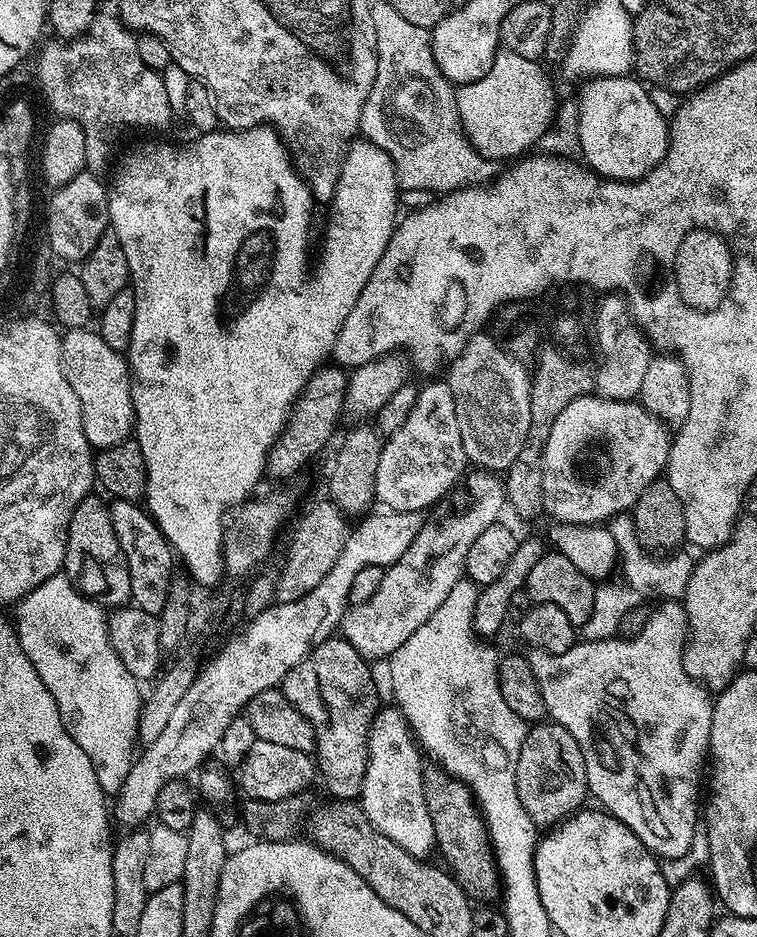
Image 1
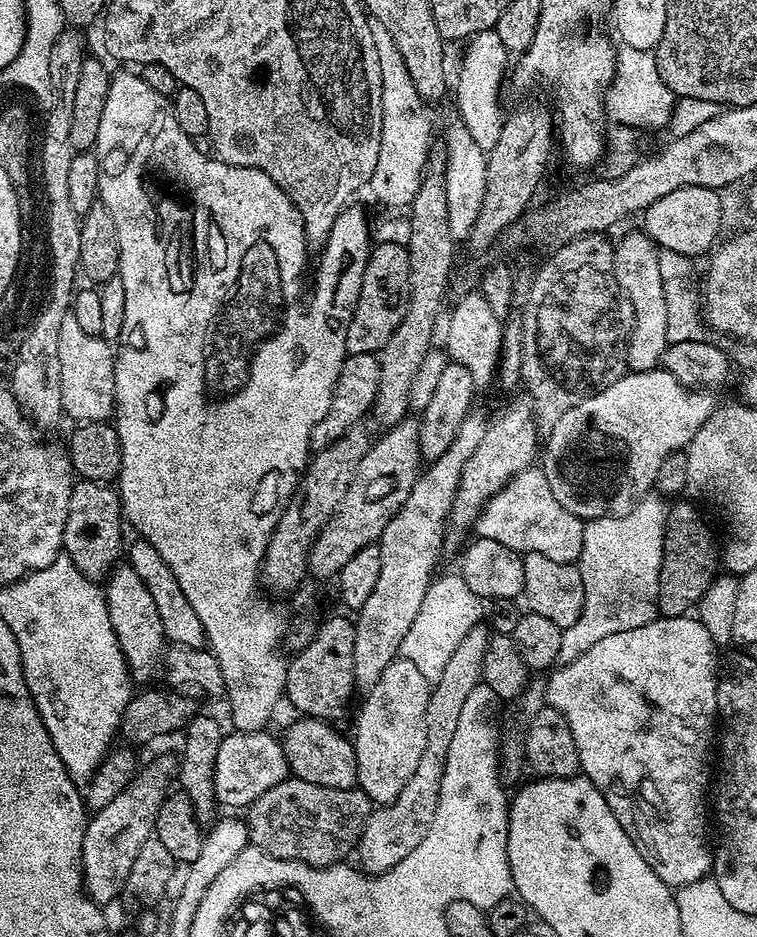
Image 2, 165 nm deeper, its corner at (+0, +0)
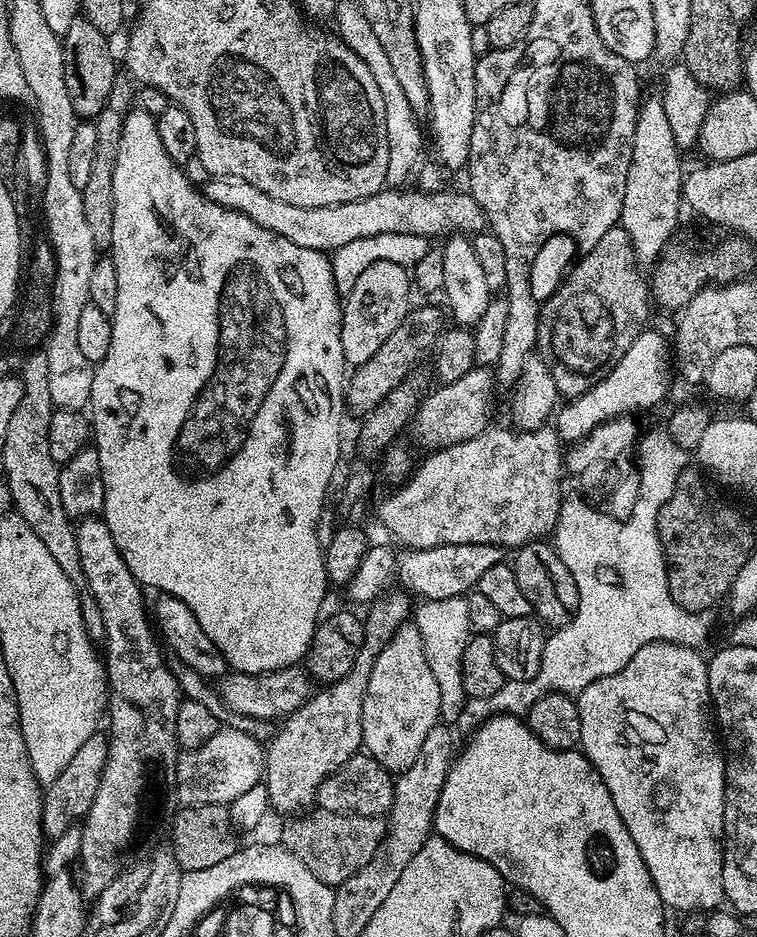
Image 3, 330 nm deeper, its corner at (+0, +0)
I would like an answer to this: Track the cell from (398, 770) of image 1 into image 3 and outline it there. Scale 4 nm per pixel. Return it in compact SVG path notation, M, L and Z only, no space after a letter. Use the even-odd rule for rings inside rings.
M409 622L401 626L394 634L391 642L384 647L382 654L378 654L378 658L374 662L374 670L370 670L370 682L366 685L366 702L362 702L362 738L364 739L362 748L369 756L373 756L380 765L393 774L405 772L410 766L414 766L414 758L418 758L418 750L422 750L422 741L426 739L426 734L430 734L430 730L441 719L440 716L440 684L438 674L432 669L432 661L429 653L424 650L422 642L422 634L418 634L415 623Z

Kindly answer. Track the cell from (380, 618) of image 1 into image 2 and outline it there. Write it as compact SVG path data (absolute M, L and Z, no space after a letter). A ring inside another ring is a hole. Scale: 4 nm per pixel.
M519 394L494 419L486 430L486 438L482 438L478 450L470 454L466 466L462 466L462 478L458 482L458 494L454 498L452 508L448 511L448 524L464 532L473 527L480 516L484 504L498 494L522 470L533 467L538 456L538 445L542 440L542 433L536 422L536 412L532 408L532 401L527 395Z

